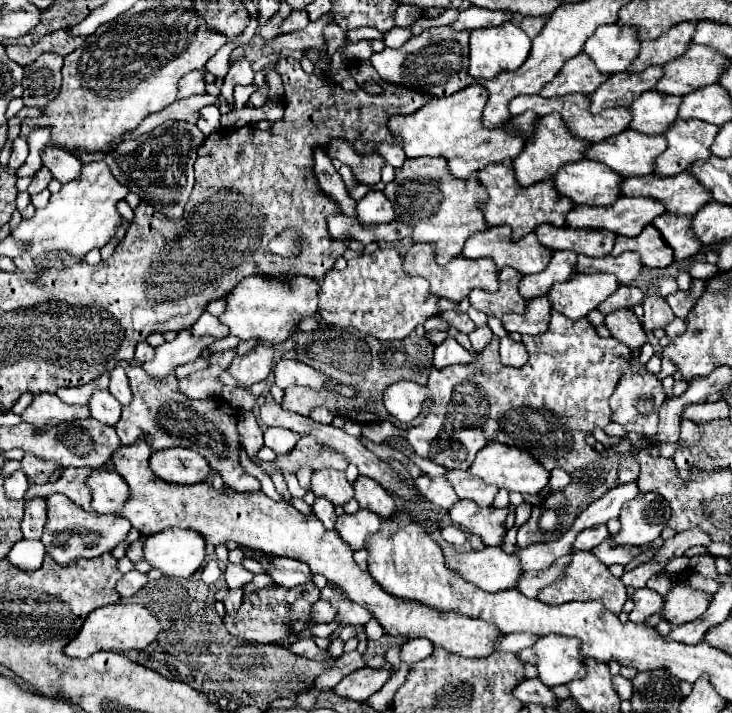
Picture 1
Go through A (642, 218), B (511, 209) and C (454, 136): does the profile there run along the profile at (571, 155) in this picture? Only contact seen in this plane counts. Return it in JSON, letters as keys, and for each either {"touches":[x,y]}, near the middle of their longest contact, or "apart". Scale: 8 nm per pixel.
{"A":"apart","B":{"touches":[517,181]},"C":{"touches":[524,139]}}

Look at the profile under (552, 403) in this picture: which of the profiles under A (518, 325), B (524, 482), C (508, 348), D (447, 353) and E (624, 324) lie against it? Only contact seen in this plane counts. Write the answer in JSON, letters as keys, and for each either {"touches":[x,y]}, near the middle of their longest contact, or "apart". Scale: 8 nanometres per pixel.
{"A":{"touches":[542,331]},"B":{"touches":[511,447]},"C":{"touches":[510,365]},"D":{"touches":[456,363]},"E":{"touches":[624,343]}}

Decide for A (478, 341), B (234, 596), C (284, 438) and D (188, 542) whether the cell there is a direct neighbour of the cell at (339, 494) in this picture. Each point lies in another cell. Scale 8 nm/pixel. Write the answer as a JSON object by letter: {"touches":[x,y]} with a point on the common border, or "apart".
{"A":"apart","B":"apart","C":"apart","D":"apart"}

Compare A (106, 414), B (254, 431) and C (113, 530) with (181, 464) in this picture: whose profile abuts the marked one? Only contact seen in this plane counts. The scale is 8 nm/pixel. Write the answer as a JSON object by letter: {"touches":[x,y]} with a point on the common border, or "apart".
{"A":"apart","B":"apart","C":"apart"}

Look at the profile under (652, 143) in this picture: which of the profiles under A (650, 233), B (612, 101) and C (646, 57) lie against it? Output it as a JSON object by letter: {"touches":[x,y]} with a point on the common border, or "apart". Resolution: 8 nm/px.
{"A":"apart","B":"apart","C":"apart"}

